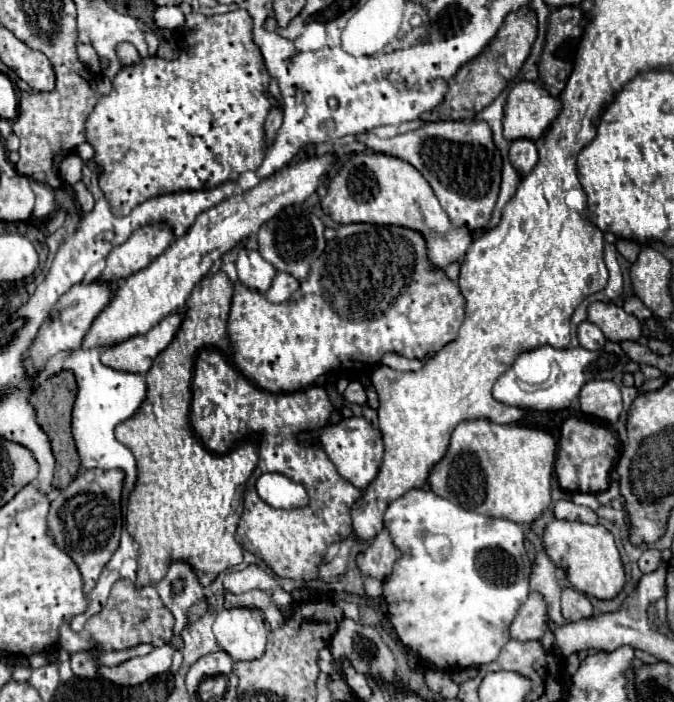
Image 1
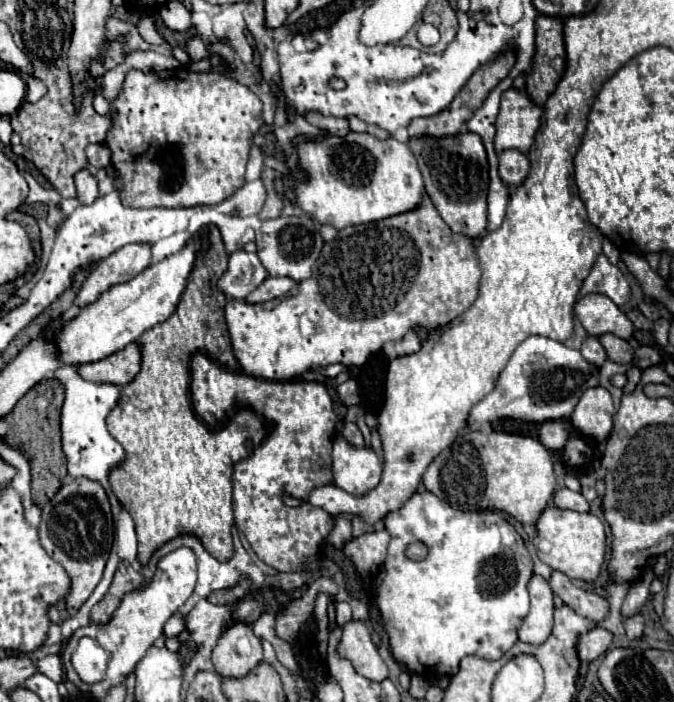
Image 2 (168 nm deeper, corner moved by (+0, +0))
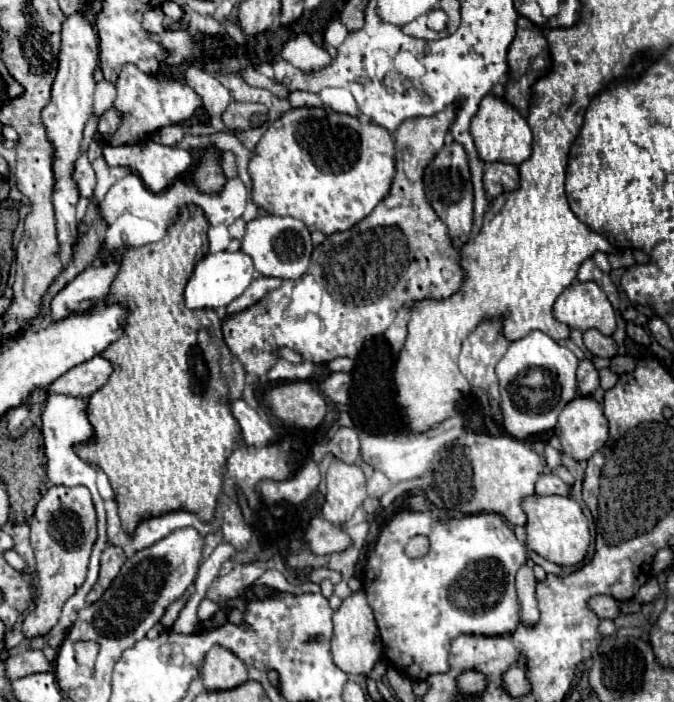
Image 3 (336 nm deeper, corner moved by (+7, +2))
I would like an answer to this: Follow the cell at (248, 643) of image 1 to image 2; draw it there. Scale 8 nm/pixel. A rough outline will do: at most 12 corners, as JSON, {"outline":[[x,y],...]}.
{"outline":[[231,624],[213,648],[221,676],[245,676],[263,658],[247,624]]}

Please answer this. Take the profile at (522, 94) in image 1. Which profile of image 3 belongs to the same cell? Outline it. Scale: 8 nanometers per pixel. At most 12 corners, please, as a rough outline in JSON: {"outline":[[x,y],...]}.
{"outline":[[484,96],[472,118],[482,162],[520,166],[532,130],[516,108]]}

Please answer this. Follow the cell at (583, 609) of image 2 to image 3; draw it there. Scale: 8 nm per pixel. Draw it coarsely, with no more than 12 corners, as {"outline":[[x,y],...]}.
{"outline":[[594,596],[588,604],[598,618],[620,614],[620,604],[612,596]]}

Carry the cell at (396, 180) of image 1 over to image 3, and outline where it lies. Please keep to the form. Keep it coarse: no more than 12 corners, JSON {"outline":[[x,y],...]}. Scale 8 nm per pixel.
{"outline":[[292,108],[248,164],[252,200],[342,232],[388,196],[390,132]]}

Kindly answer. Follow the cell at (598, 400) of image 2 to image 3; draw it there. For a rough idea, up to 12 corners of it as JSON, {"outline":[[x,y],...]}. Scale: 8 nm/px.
{"outline":[[594,398],[560,412],[564,454],[582,462],[606,444],[608,420]]}

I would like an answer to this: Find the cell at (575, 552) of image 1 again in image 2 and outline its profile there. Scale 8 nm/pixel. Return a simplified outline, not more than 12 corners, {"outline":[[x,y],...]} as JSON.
{"outline":[[549,506],[537,520],[539,560],[595,582],[605,564],[597,516]]}

